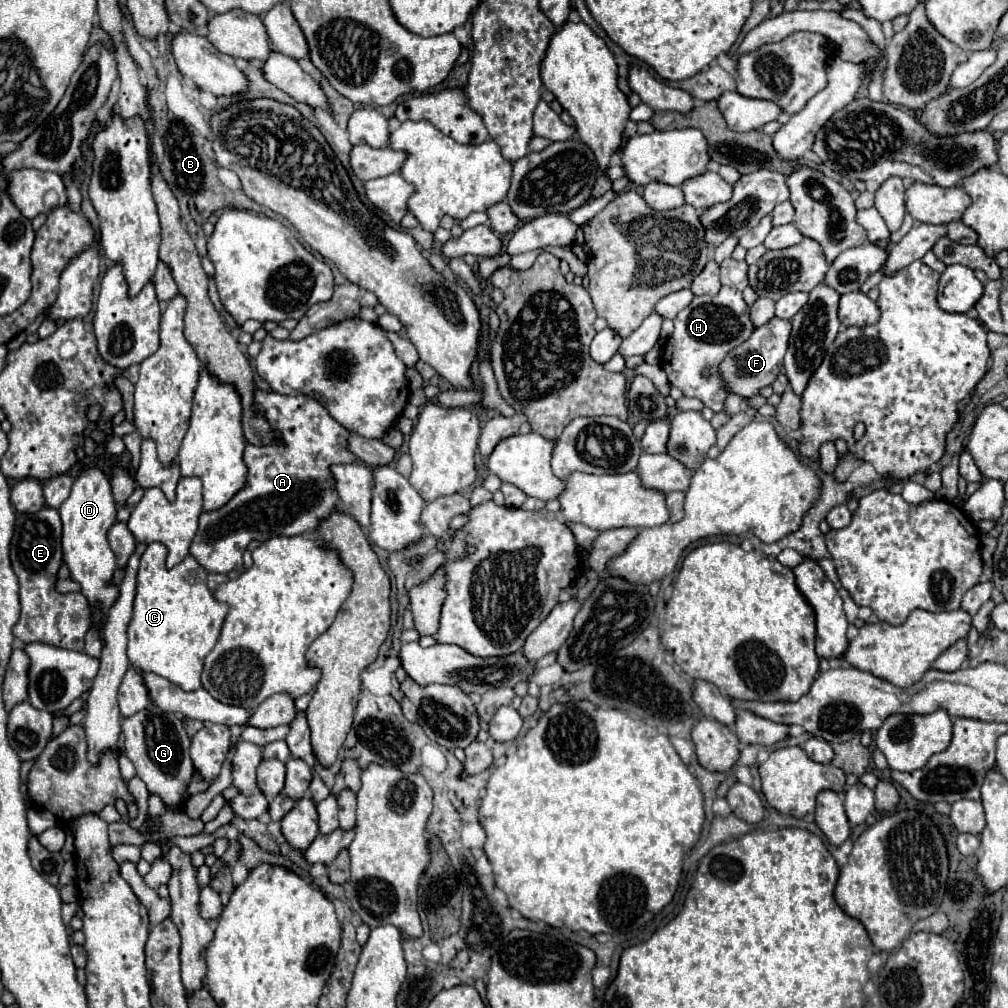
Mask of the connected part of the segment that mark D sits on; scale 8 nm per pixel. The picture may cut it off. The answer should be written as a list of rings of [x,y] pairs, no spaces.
[[[98,466],[86,468],[72,486],[70,498],[58,508],[64,532],[62,532],[62,548],[64,548],[64,562],[72,572],[72,580],[80,582],[82,594],[94,606],[94,602],[102,602],[102,612],[106,614],[108,606],[114,604],[118,598],[118,588],[108,586],[114,568],[116,556],[108,544],[108,530],[116,522],[116,502],[112,496],[112,484],[104,470]]]

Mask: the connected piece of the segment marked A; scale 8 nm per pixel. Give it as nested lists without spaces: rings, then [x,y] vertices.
[[[256,390],[252,406],[268,420],[276,438],[264,446],[246,442],[246,486],[222,508],[200,514],[190,554],[208,572],[242,572],[242,554],[252,540],[264,542],[272,536],[314,532],[322,520],[330,518],[338,504],[330,466],[358,460],[350,448],[346,448],[346,436],[350,436],[350,432],[330,416],[322,402],[312,396],[284,396],[274,390]]]

